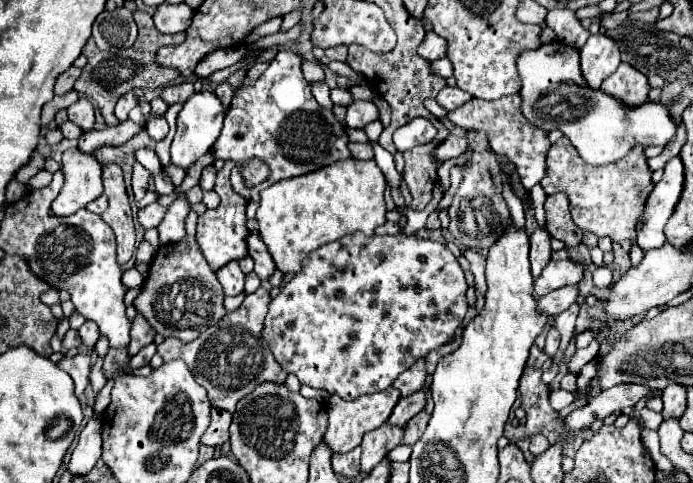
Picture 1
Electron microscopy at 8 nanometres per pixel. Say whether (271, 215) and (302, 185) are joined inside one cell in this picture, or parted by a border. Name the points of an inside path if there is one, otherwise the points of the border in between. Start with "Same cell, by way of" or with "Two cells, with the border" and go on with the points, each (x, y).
Same cell, by way of (288, 202)

